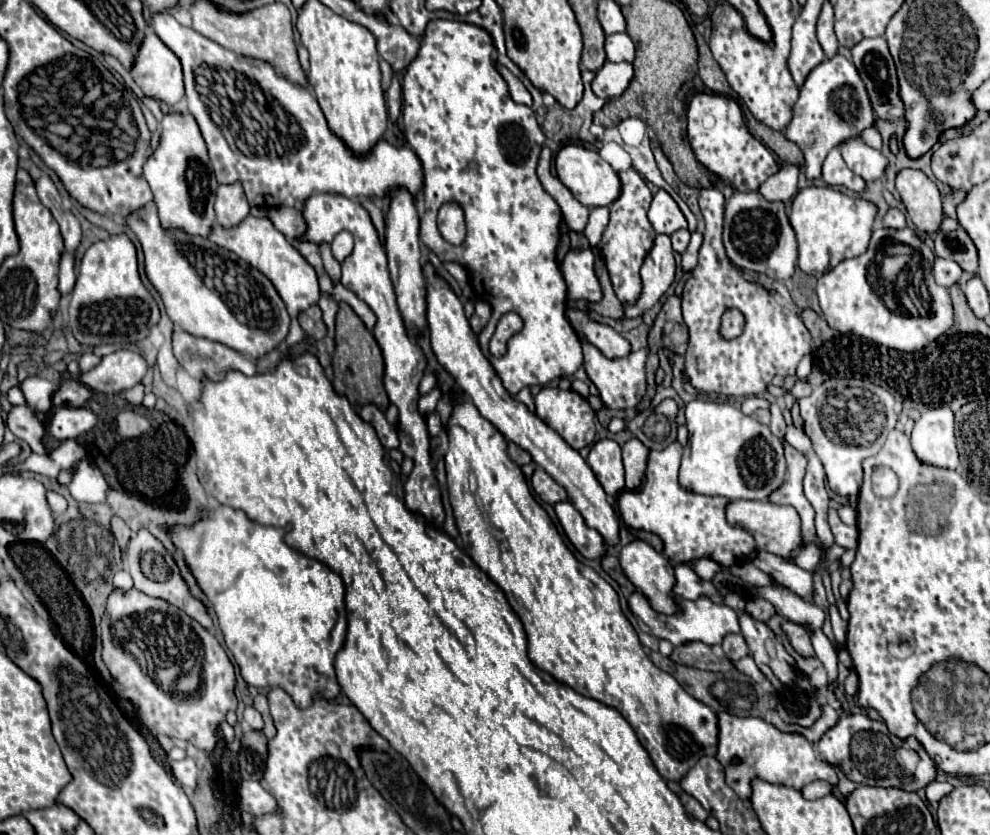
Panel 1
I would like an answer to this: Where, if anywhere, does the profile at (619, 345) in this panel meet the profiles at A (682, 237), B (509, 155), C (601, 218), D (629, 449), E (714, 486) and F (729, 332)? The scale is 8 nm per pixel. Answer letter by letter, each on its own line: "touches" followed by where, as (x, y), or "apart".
A: apart
B: touches (571, 323)
C: apart
D: apart
E: apart
F: apart

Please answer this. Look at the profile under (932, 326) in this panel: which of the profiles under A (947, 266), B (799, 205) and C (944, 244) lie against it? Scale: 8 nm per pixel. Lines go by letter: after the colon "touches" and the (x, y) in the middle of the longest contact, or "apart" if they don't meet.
A: touches (934, 276)
B: touches (850, 258)
C: touches (932, 251)

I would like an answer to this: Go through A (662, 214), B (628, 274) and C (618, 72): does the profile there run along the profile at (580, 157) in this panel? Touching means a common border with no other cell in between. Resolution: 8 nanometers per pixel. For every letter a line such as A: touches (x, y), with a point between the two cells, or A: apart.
A: apart
B: touches (620, 189)
C: apart

